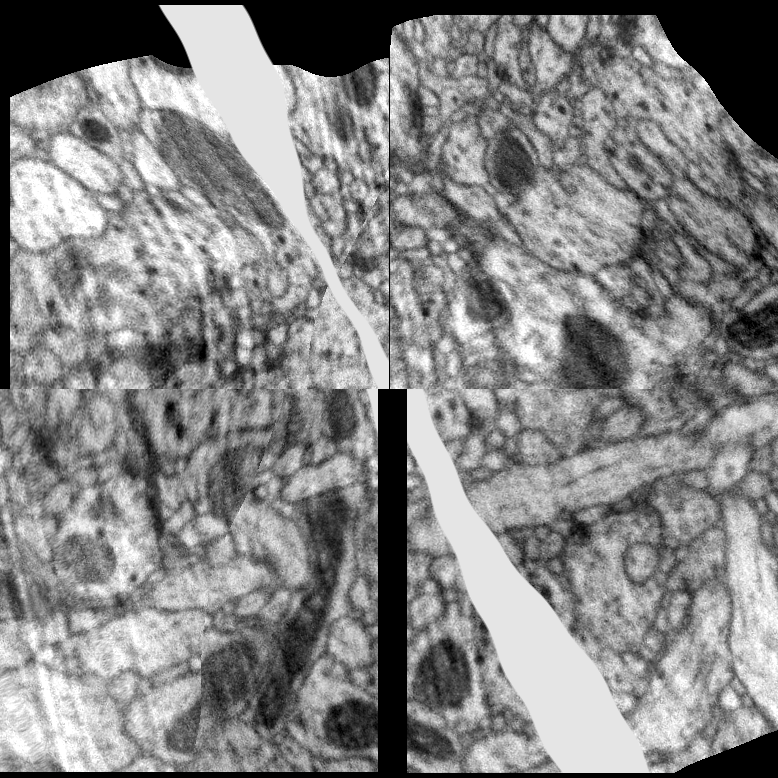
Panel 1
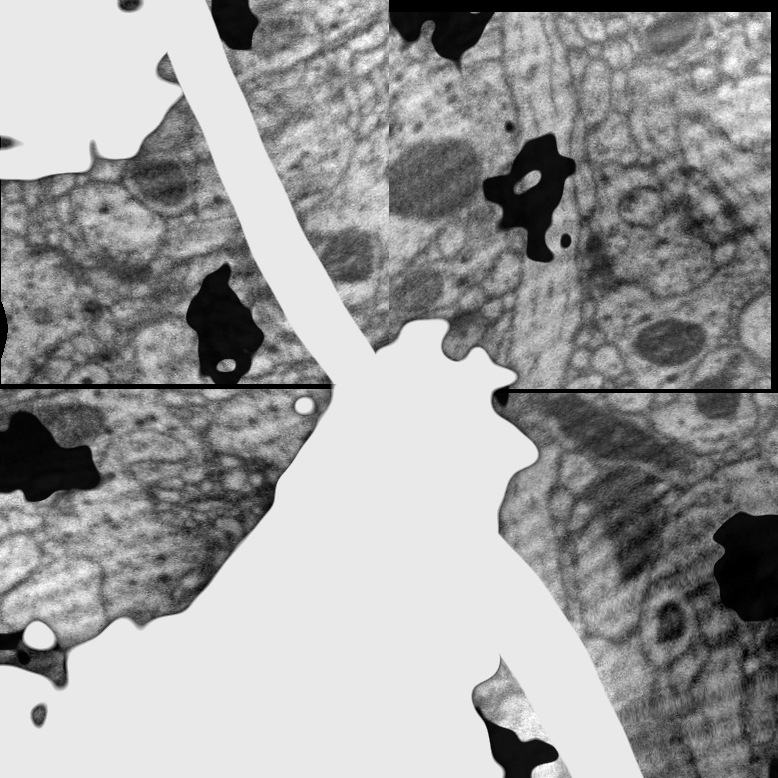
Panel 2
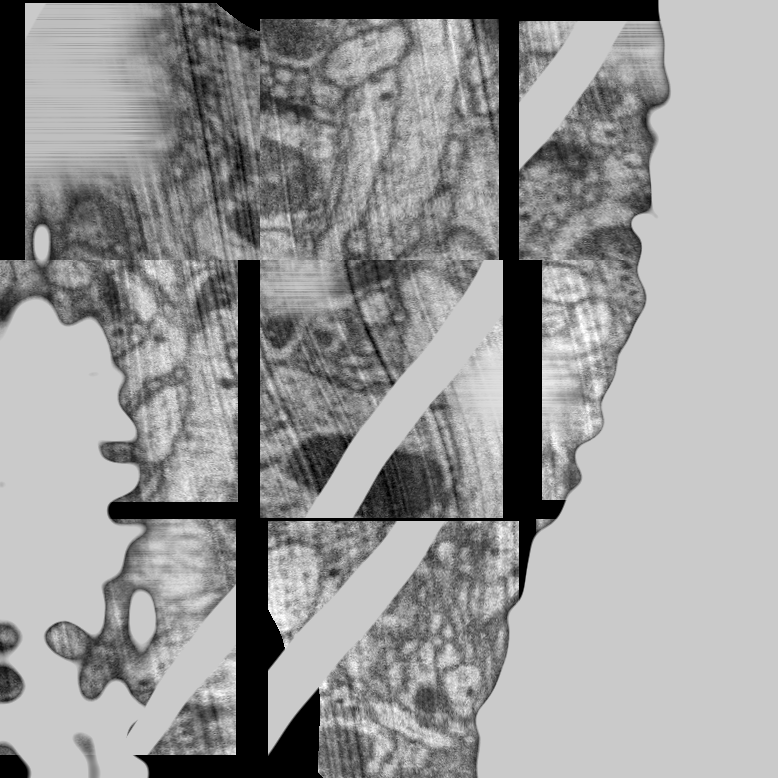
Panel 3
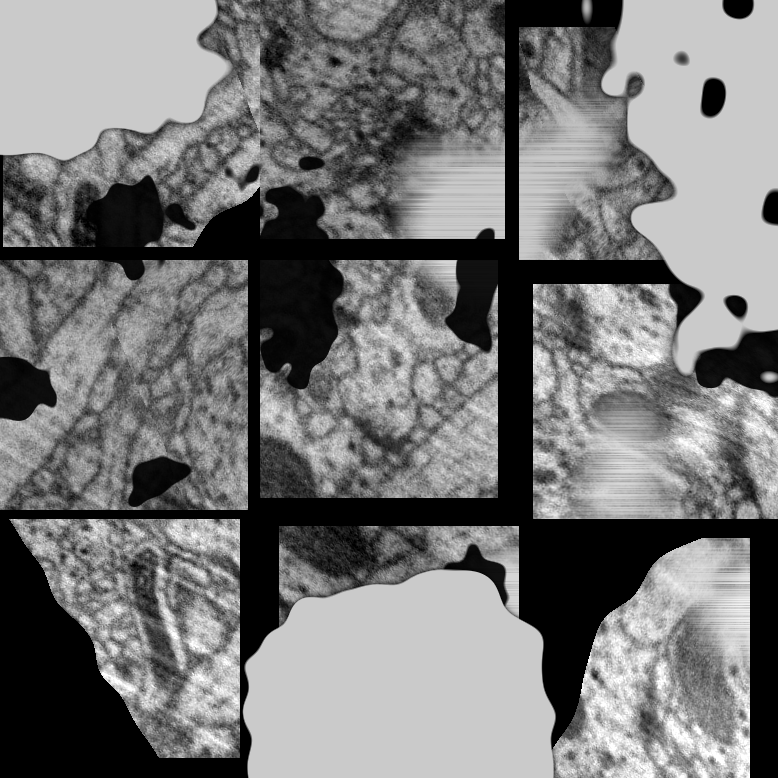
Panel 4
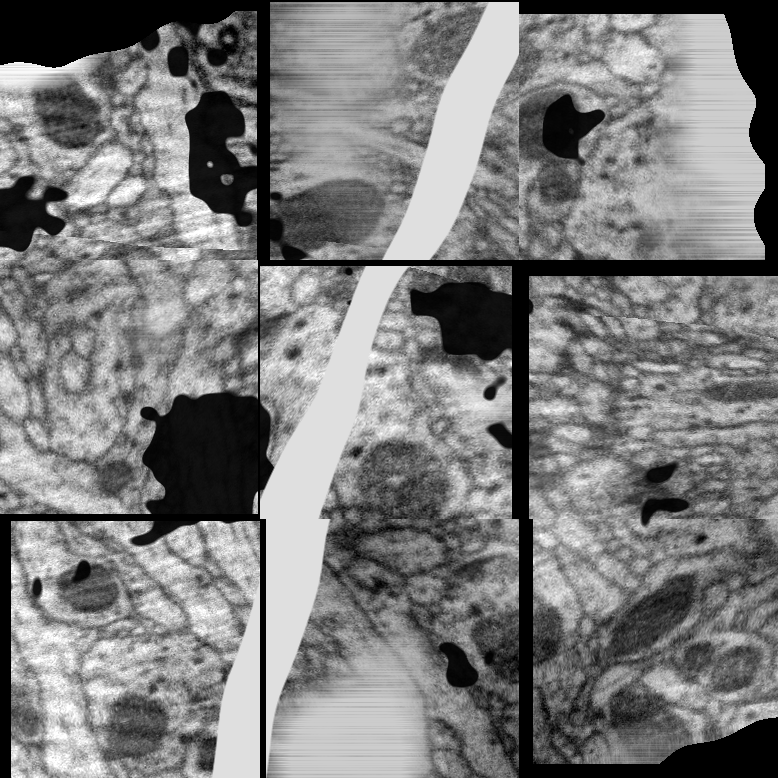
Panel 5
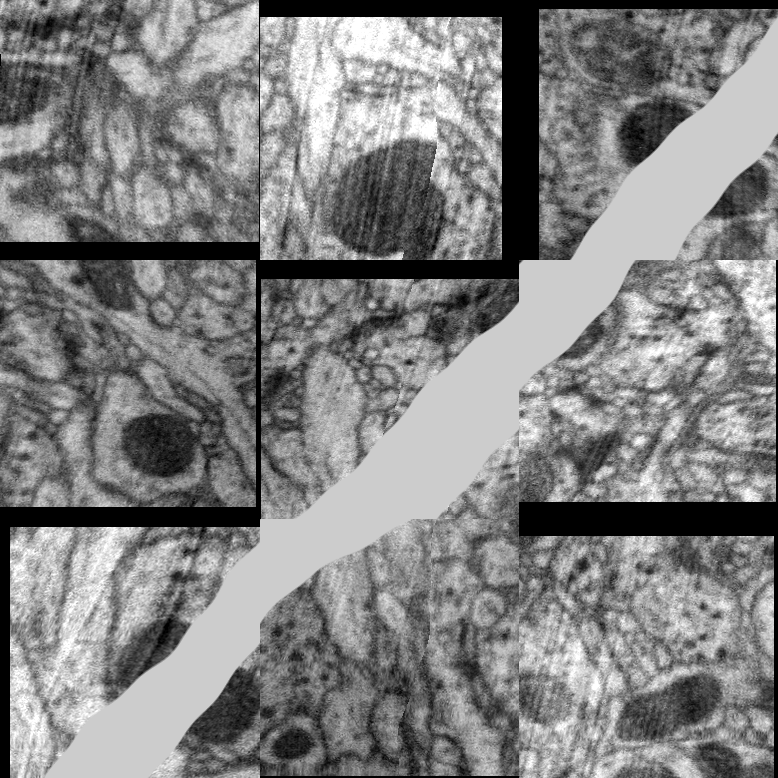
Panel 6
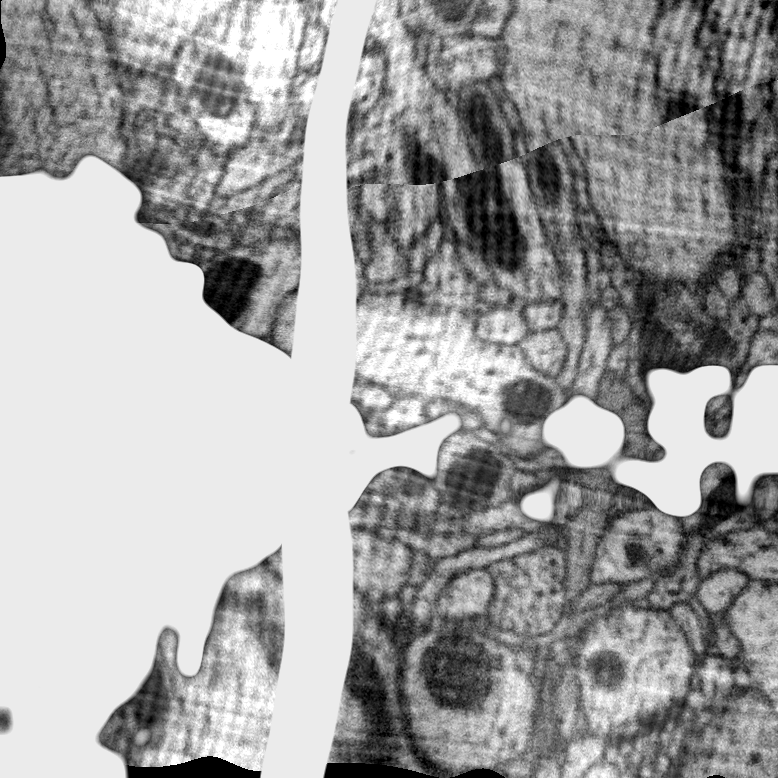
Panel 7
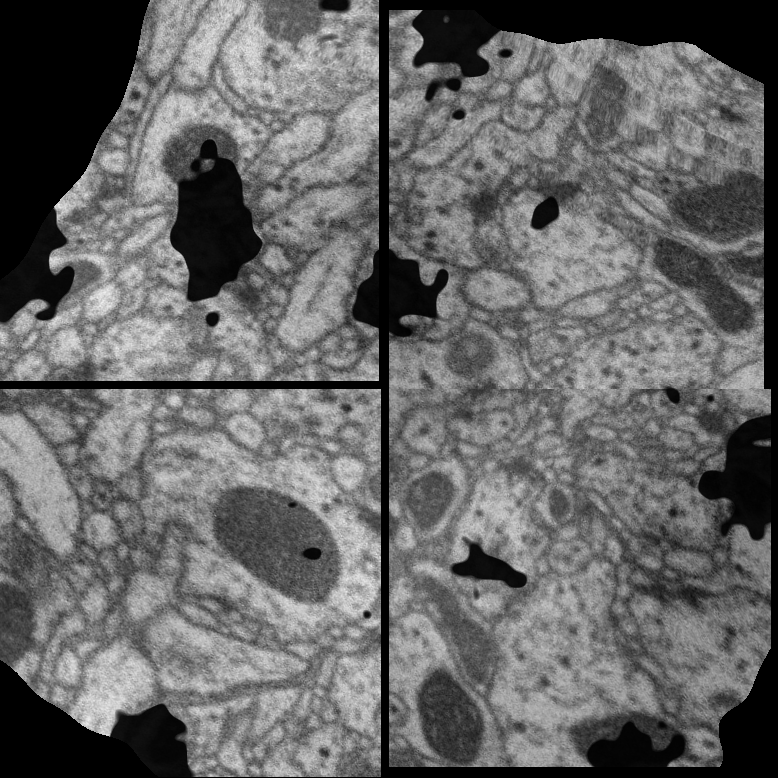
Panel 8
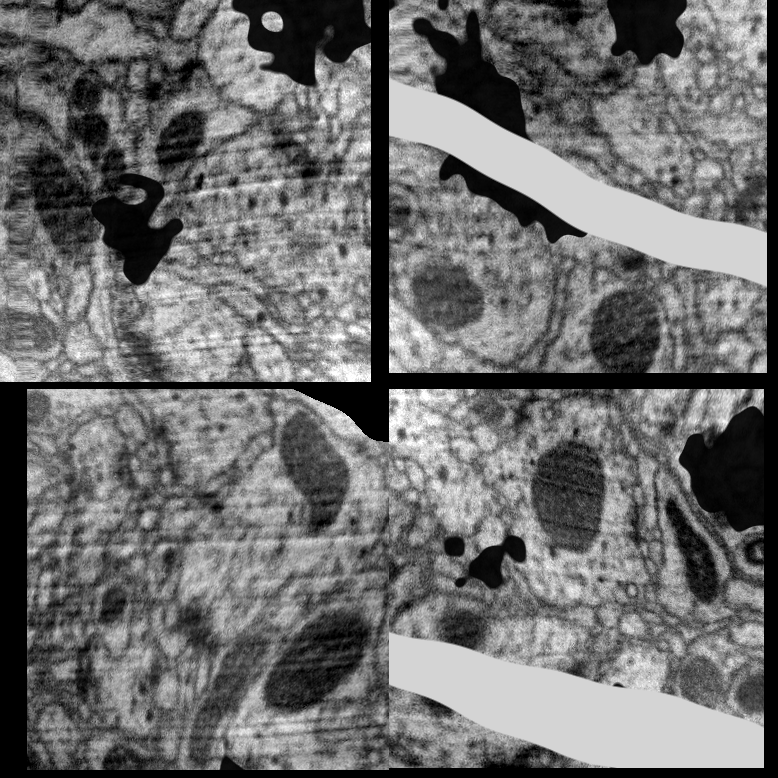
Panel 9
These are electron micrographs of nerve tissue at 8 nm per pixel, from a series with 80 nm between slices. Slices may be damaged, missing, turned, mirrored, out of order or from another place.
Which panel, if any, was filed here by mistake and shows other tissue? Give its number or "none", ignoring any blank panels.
7

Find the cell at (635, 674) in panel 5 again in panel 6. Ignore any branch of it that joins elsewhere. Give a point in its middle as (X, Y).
(605, 769)

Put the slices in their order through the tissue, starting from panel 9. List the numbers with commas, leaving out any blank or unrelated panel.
9, 8, 6, 5, 4, 3, 2, 1

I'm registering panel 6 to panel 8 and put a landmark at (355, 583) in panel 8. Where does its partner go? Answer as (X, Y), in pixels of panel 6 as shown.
(453, 230)

